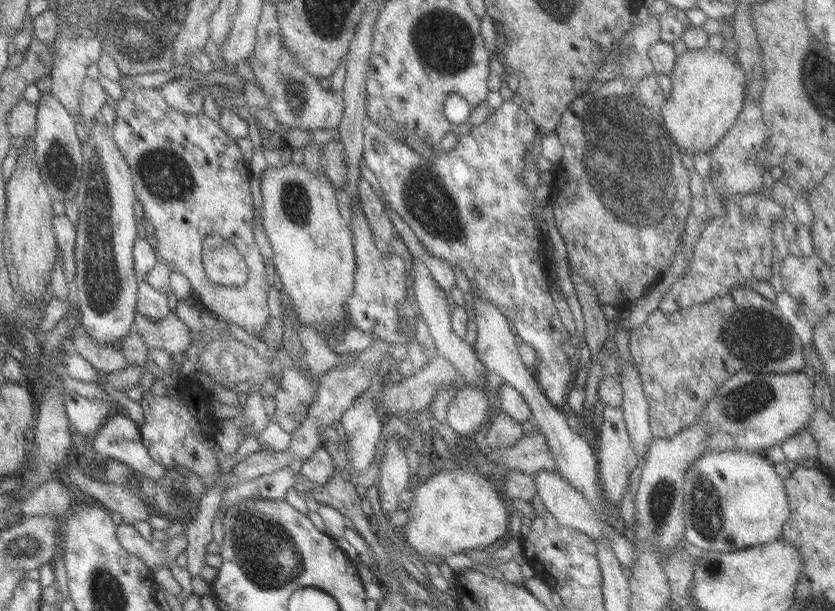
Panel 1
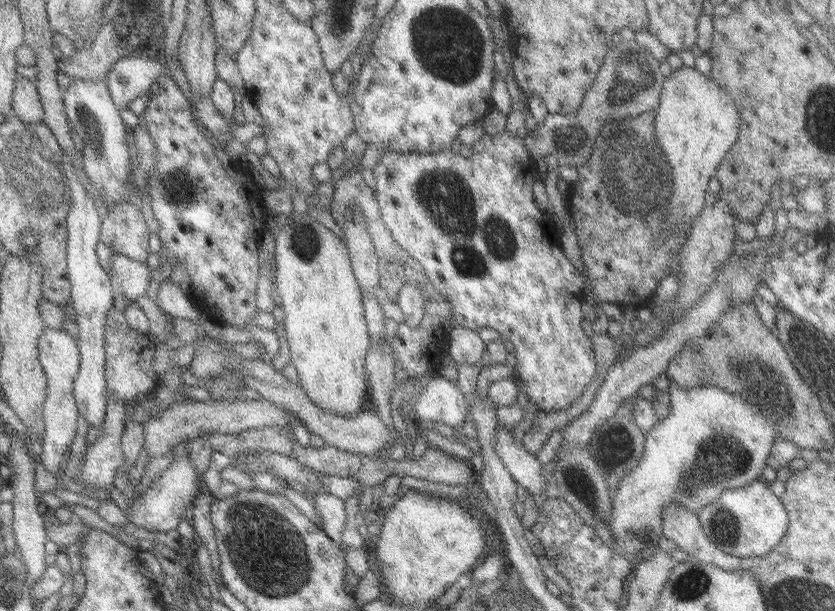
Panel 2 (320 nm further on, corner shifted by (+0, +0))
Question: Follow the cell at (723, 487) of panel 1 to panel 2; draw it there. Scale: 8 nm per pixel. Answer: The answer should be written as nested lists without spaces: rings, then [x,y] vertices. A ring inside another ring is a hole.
[[[753,481],[741,488],[724,490],[717,500],[696,513],[705,536],[724,554],[747,559],[763,557],[784,536],[788,525],[783,503],[771,490],[768,483]]]

